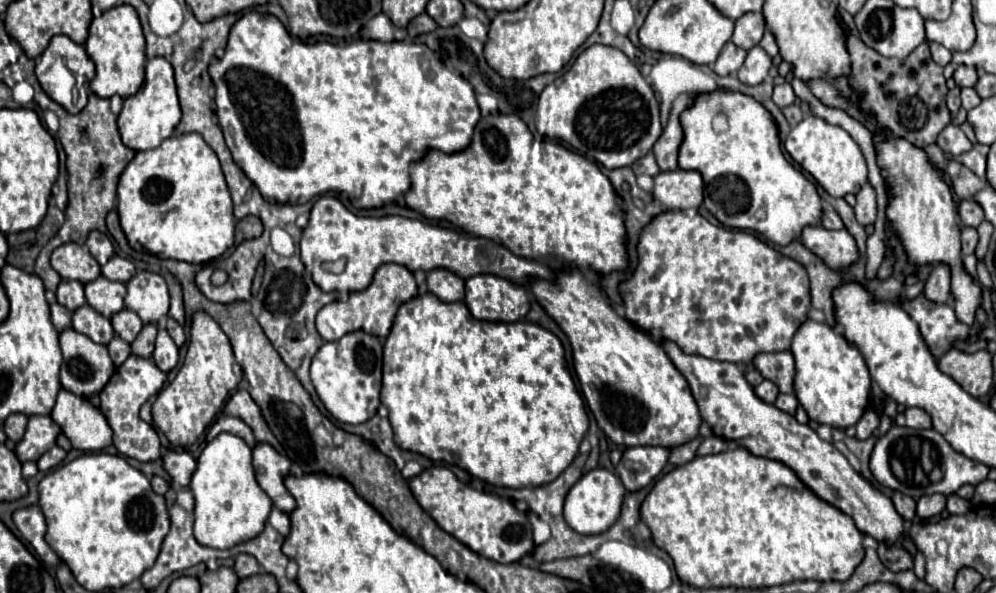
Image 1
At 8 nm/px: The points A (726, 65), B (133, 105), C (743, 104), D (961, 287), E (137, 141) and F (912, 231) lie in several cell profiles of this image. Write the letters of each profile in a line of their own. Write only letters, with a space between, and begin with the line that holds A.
A
B E
C
D F

